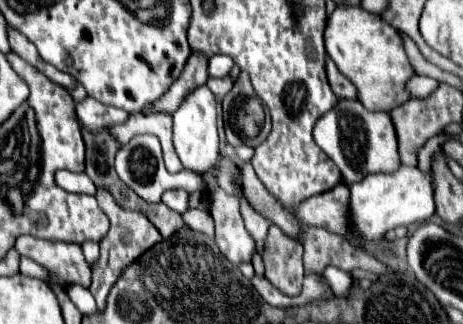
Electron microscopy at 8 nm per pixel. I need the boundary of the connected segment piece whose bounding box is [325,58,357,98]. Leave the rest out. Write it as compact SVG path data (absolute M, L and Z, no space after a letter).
M327 58L327 76L329 76L329 84L331 84L331 88L333 88L333 92L339 96L339 98L357 98L357 88L355 88L355 84L347 78L347 76L343 76L341 72L339 72L339 68L333 64L333 60L329 60Z

